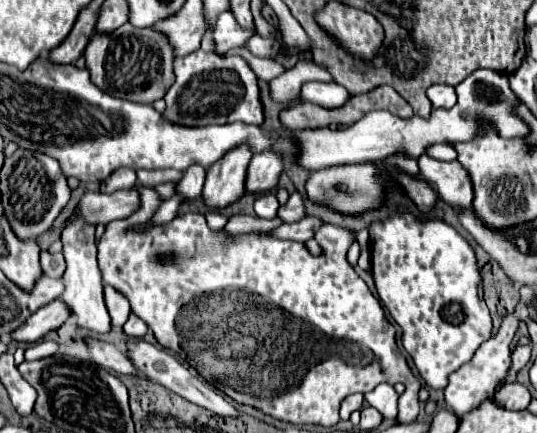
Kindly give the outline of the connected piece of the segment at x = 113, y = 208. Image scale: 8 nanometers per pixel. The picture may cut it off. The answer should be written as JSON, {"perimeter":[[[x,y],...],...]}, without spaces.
{"perimeter":[[[135,187],[131,191],[117,191],[111,195],[103,193],[85,193],[75,207],[71,217],[85,217],[85,221],[93,221],[93,225],[105,225],[115,219],[125,219],[139,207],[139,193]]]}

